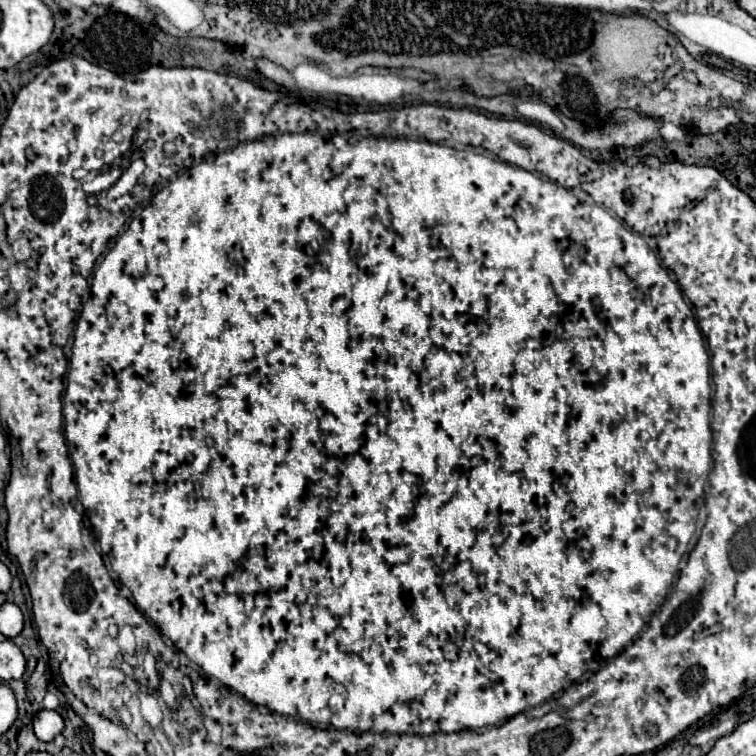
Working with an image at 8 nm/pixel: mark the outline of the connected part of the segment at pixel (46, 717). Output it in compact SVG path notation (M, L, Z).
M41 710L35 716L35 736L41 742L51 742L63 730L63 718L59 712Z

